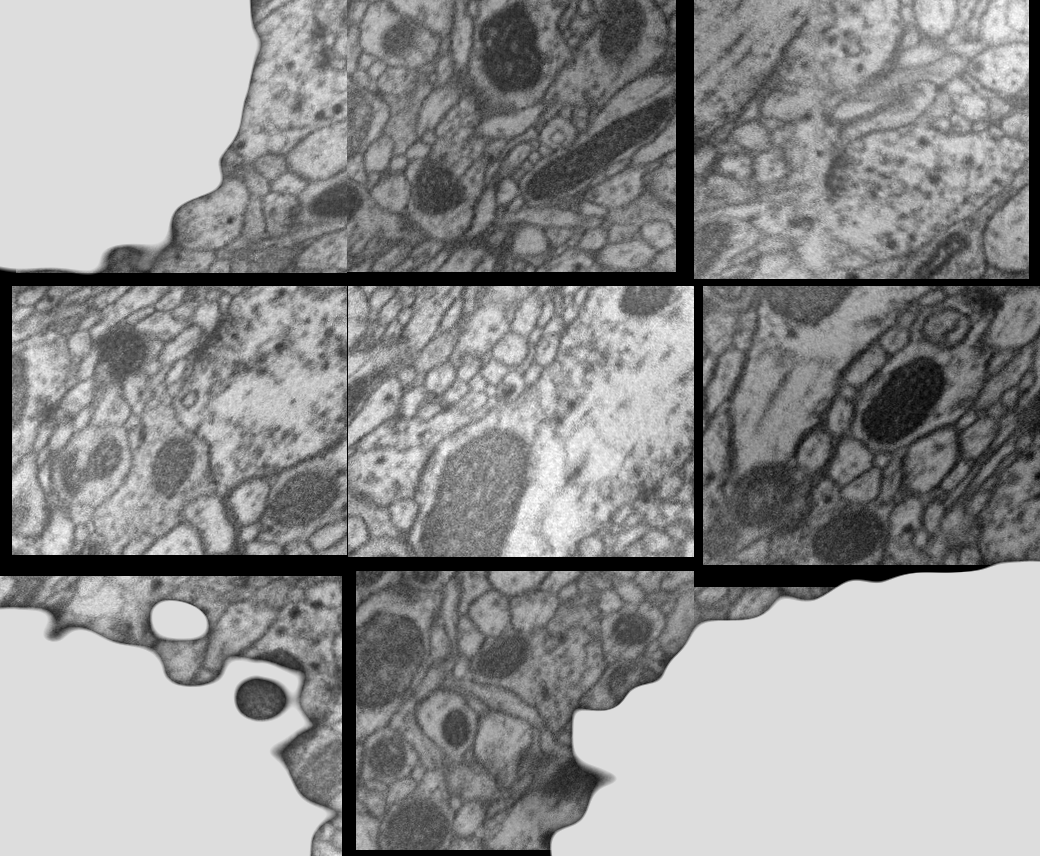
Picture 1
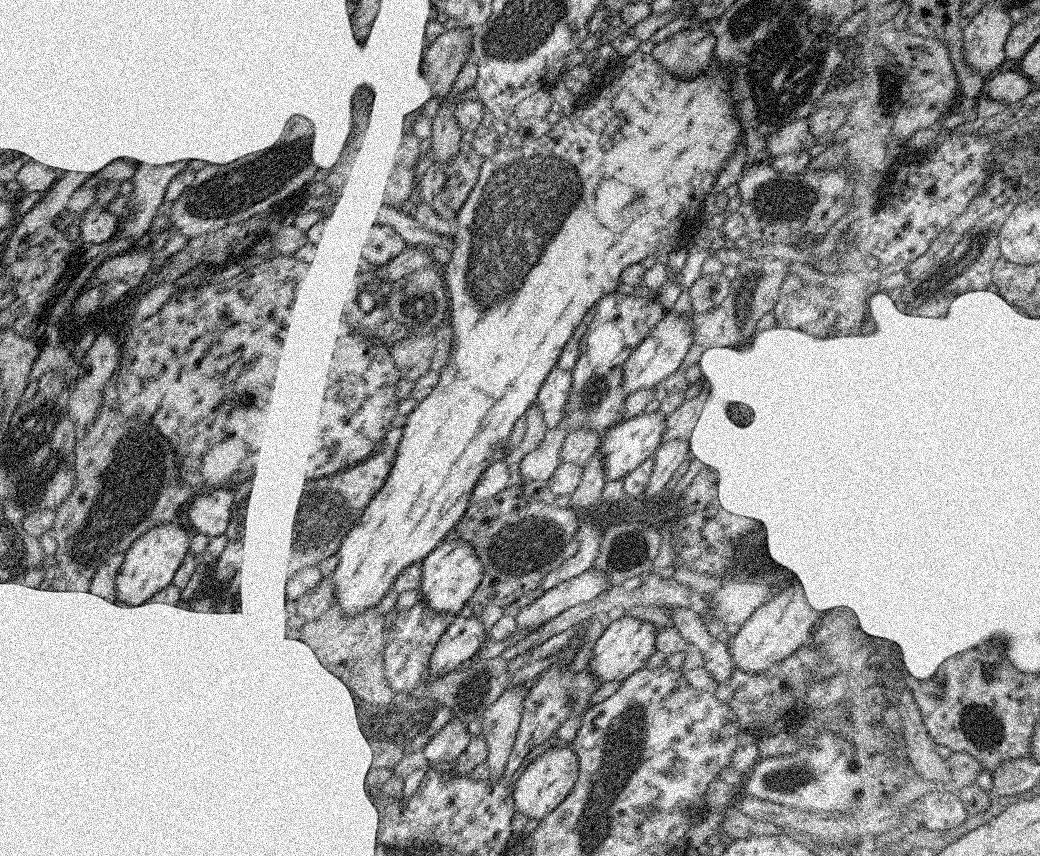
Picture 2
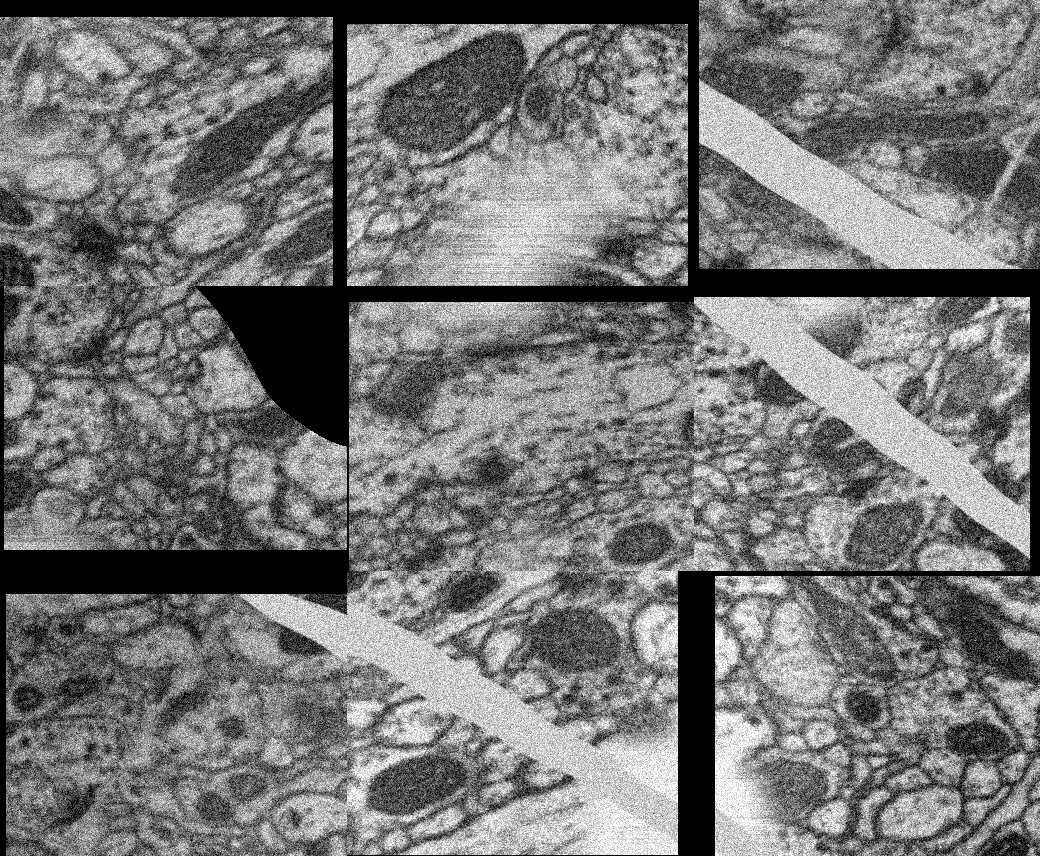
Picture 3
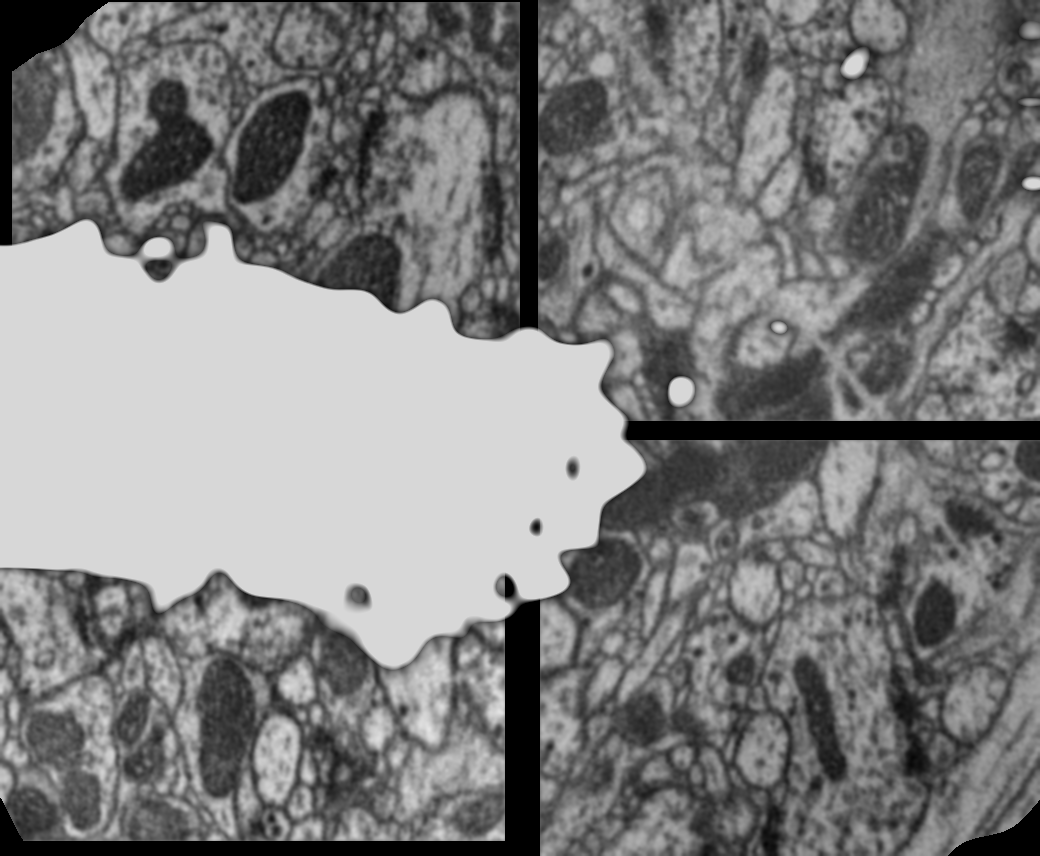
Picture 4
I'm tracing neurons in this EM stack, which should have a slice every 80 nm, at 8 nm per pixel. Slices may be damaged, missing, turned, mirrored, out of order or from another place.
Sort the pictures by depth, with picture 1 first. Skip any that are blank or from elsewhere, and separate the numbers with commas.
1, 3, 2, 4

